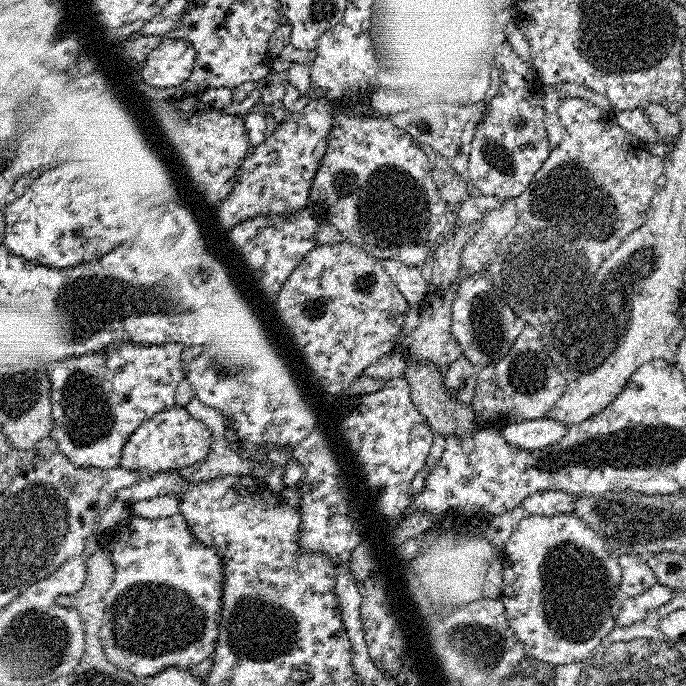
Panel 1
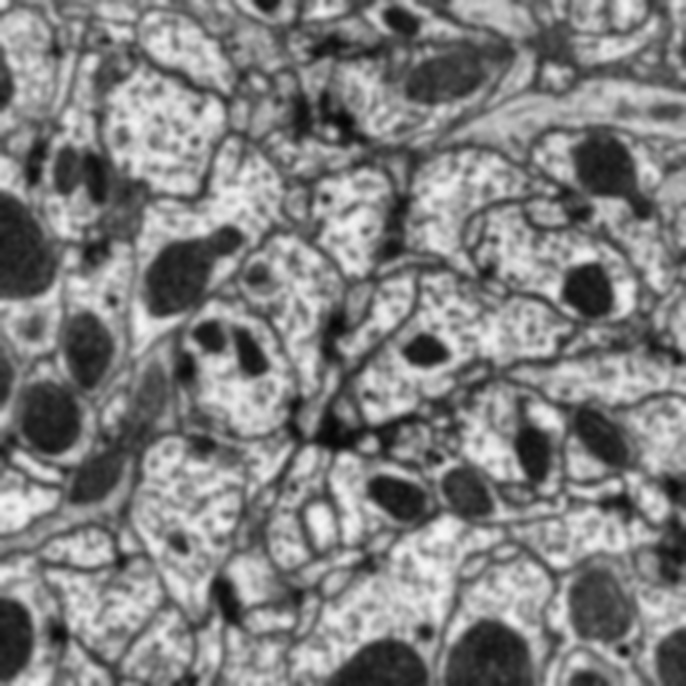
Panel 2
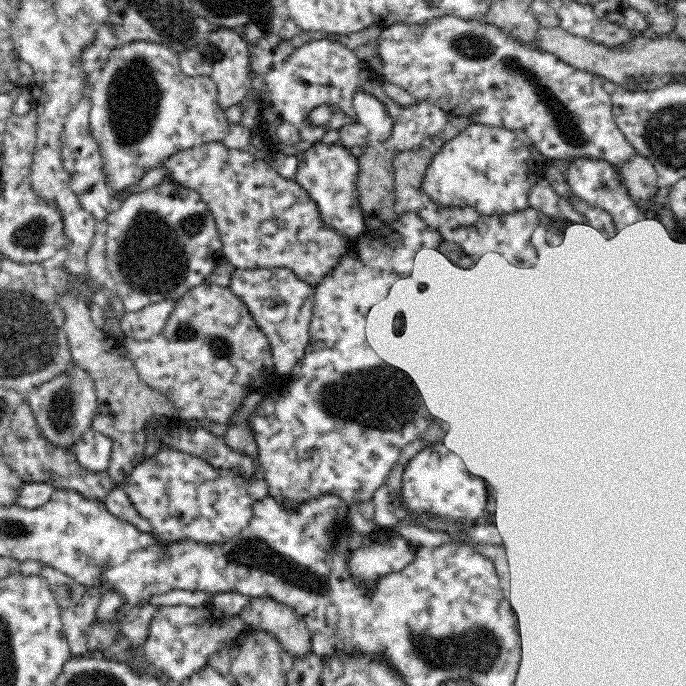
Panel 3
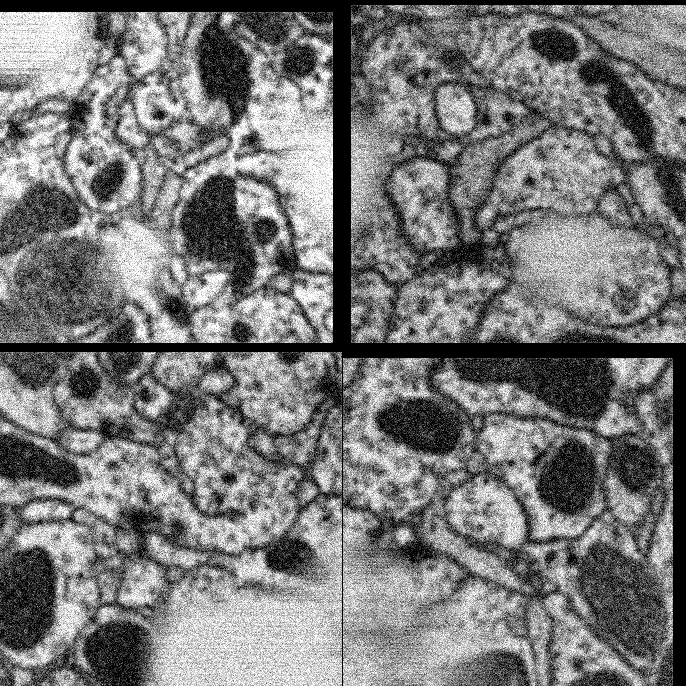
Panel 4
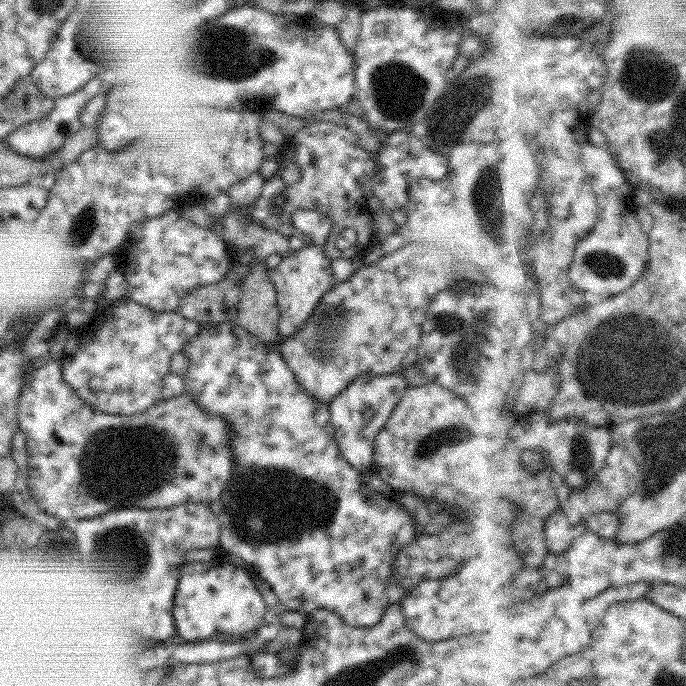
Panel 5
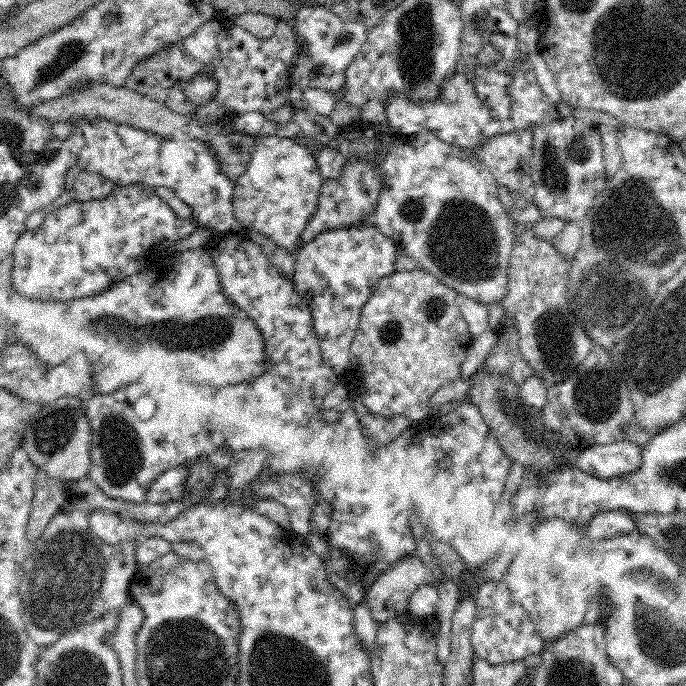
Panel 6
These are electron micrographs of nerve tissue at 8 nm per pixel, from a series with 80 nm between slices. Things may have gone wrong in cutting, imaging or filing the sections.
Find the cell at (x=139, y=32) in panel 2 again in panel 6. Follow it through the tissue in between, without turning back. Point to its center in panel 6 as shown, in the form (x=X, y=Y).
(x=410, y=52)

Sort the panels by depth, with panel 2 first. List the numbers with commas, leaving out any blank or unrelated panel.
2, 6, 1, 4, 3, 5

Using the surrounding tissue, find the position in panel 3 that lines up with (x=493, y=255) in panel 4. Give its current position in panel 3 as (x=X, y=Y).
(x=406, y=234)

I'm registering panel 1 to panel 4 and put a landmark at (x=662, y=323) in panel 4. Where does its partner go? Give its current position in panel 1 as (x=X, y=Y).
(x=16, y=264)

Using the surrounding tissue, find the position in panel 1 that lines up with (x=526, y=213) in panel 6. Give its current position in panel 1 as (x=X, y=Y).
(x=460, y=187)

